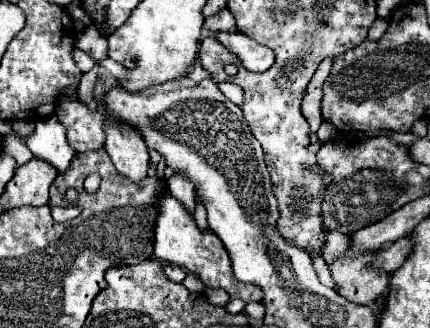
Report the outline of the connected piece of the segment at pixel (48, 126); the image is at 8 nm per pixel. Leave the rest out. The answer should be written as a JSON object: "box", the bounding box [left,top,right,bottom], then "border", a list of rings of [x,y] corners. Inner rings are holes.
{"box":[25,115,75,173],"border":[[[55,115],[35,121],[35,131],[27,137],[25,145],[31,149],[35,157],[55,165],[59,173],[63,173],[63,169],[69,167],[75,155],[75,151],[71,151],[67,143],[63,123],[59,123]]]}

